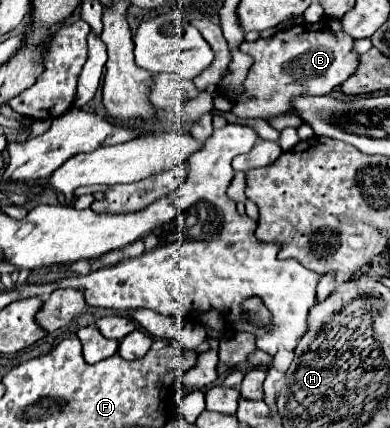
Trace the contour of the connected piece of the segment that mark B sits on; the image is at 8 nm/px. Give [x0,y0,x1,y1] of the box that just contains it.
[226,17,358,119]

